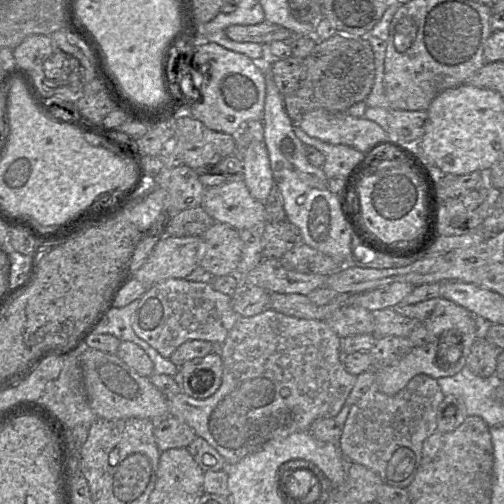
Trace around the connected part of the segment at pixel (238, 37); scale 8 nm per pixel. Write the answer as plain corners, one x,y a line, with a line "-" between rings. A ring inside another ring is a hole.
266,21
255,25
230,25
226,36
235,42
270,44
273,41
289,41
296,36
290,30

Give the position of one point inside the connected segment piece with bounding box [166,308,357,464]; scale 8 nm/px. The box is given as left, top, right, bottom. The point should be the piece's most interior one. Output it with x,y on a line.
280,373

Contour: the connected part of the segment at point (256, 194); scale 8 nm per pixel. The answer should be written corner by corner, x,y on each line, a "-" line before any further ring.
251,142
247,148
234,154
239,154
242,159
243,181
250,194
256,200
264,202
274,185
264,142

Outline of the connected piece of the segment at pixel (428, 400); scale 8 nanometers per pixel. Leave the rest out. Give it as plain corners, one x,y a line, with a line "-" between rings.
425,374
414,376
395,395
382,393
374,381
368,391
350,407
338,443
341,454
347,461
363,465
376,473
383,484
406,489
419,470
424,441
437,431
437,410
444,397
437,380

